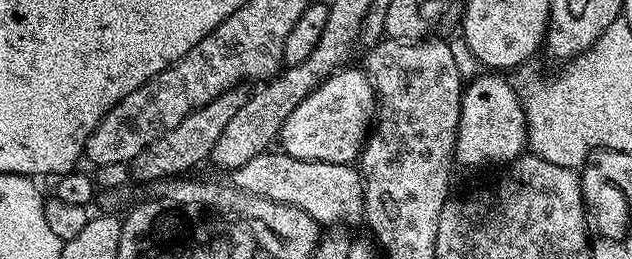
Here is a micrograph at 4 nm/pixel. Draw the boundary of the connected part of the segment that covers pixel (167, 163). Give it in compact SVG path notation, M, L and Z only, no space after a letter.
M235 88L204 104L198 110L193 110L188 116L184 116L184 120L180 120L180 124L176 124L176 128L152 140L152 144L148 144L148 148L144 148L131 162L97 167L97 185L101 189L103 186L106 190L114 190L117 186L128 185L129 182L149 184L187 175L193 166L200 165L202 161L205 163L209 159L212 148L216 148L216 140L220 140L220 135L228 125L228 120L232 120L232 116L236 116L236 112L240 112L240 108L246 103L248 94L244 91L245 89Z

